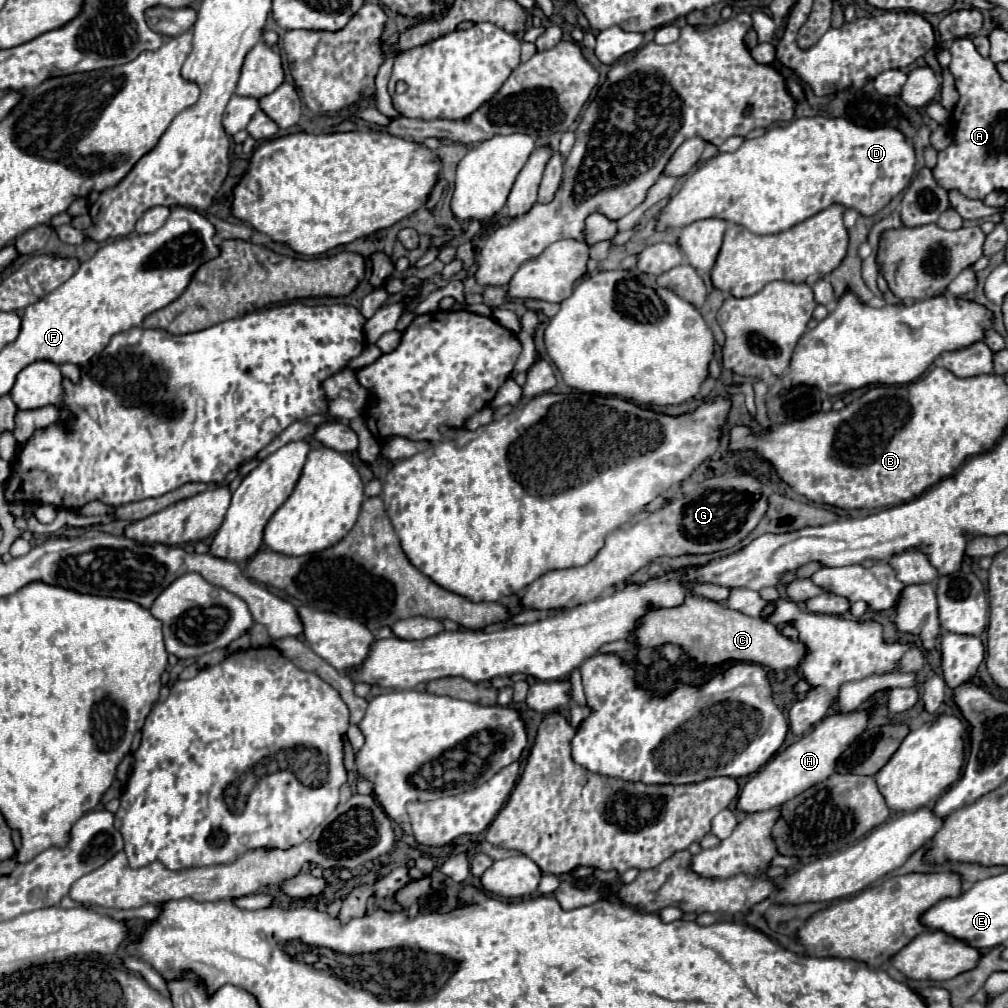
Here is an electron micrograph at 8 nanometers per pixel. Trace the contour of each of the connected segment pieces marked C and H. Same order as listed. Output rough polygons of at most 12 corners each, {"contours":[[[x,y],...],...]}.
{"contours":[[[695,595],[649,611],[647,669],[665,643],[691,667],[751,661],[785,679],[805,653],[775,625]],[[835,713],[771,757],[737,811],[769,811],[833,775],[867,713]]]}

